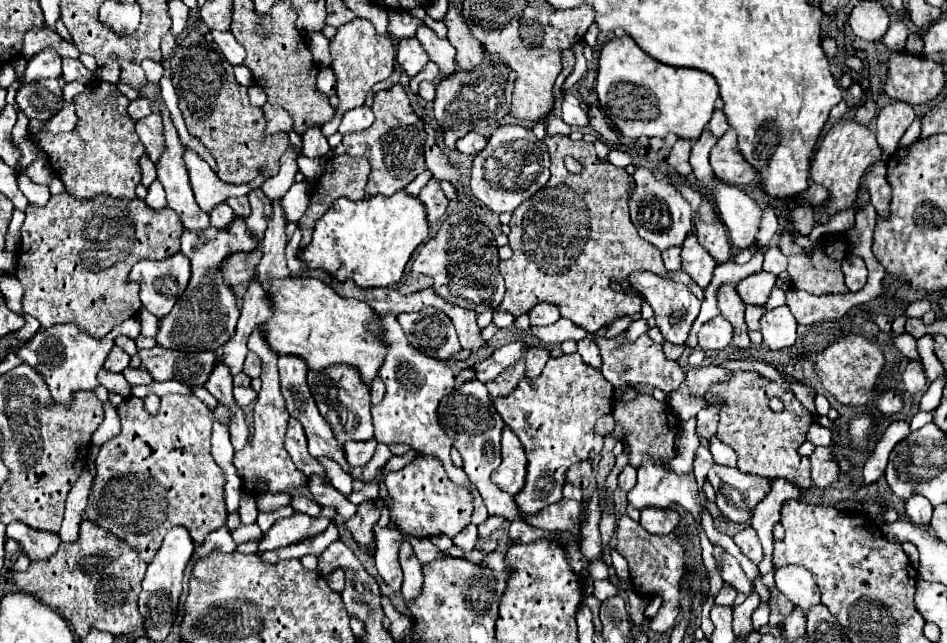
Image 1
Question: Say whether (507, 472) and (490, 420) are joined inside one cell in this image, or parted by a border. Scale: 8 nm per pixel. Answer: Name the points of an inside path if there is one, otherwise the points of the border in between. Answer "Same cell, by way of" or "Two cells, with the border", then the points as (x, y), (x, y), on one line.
Two cells, with the border (505, 426), (501, 438), (501, 463), (493, 472), (491, 480), (502, 491), (513, 496)

